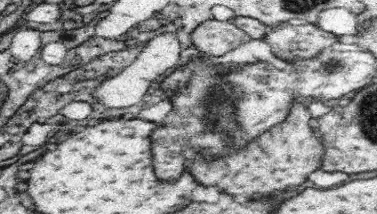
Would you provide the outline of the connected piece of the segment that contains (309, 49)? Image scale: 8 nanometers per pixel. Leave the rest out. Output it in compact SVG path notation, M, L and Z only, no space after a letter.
M284 22L270 28L264 39L271 45L274 55L279 58L306 60L316 57L325 47L332 47L332 44L337 41L337 35L320 29L317 24Z

